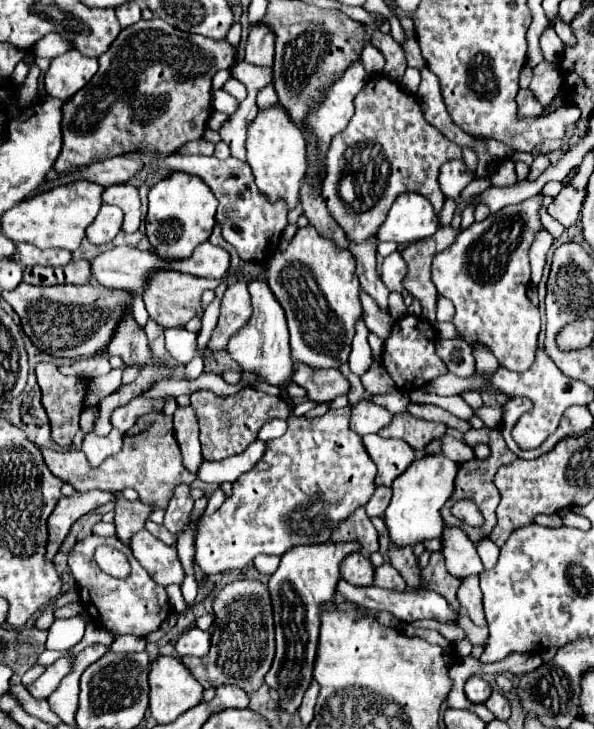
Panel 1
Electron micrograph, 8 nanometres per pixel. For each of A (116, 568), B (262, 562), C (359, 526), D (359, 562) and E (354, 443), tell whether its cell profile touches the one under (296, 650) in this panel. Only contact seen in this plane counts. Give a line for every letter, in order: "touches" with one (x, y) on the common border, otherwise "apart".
A: apart
B: touches (277, 568)
C: touches (349, 540)
D: touches (343, 558)
E: touches (304, 544)

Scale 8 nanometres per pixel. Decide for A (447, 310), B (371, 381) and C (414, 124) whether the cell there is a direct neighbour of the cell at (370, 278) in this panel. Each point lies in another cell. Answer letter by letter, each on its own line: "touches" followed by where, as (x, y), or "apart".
A: apart
B: apart
C: touches (362, 242)

